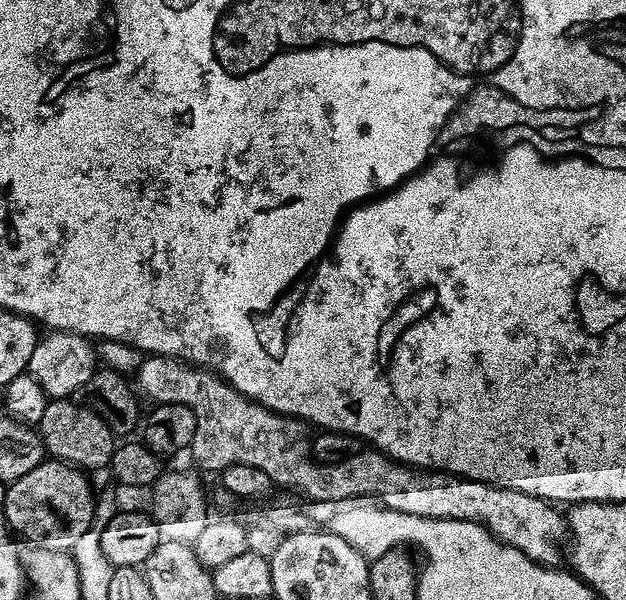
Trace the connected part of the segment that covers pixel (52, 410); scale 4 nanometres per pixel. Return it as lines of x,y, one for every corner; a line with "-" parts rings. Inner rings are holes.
54,398
43,408
43,416
39,423
40,445
54,459
80,468
85,472
97,470
100,466
108,467
113,461
115,436
107,424
88,406
81,406
69,398

